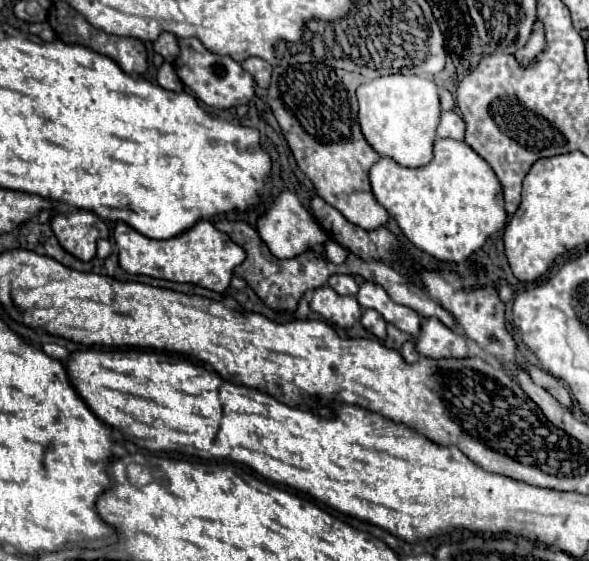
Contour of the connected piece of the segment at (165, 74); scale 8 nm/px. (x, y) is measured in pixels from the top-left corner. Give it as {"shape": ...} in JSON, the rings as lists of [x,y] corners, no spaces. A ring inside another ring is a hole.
{"shape":[[[162,64],[160,66],[160,70],[158,70],[158,84],[162,86],[162,88],[166,88],[166,90],[172,90],[172,92],[180,92],[182,88],[184,88],[184,84],[178,80],[178,76],[176,76],[176,72],[174,72],[174,68],[170,66],[170,64]]]}

